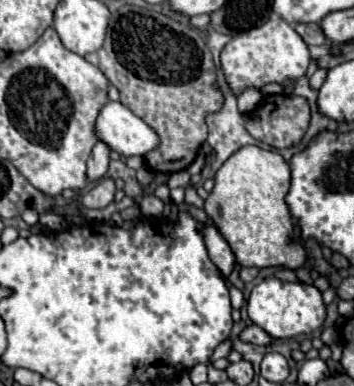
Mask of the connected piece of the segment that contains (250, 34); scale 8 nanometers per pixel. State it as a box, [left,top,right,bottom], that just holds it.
[221,19,311,97]

